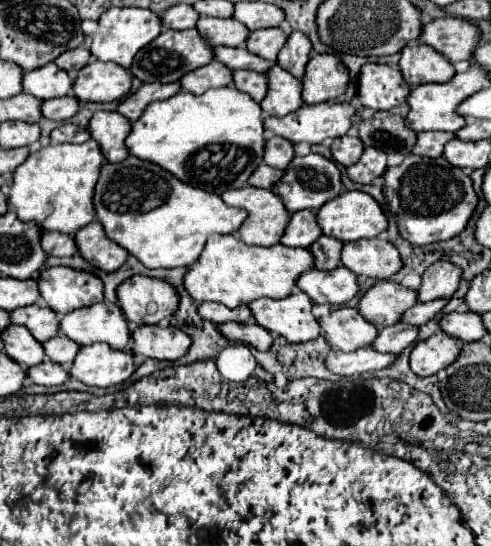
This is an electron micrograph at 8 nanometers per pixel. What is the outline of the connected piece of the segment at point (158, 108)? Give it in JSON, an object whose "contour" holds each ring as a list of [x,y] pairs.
{"contour":[[[235,86],[211,88],[201,96],[195,96],[191,92],[179,92],[167,100],[147,106],[143,116],[131,128],[131,134],[127,138],[127,148],[133,156],[165,166],[165,170],[173,172],[179,180],[195,188],[223,194],[225,190],[247,186],[249,176],[263,164],[263,154],[265,154],[263,132],[265,126],[261,118],[261,106],[255,100],[251,100],[251,96],[243,94]]]}

